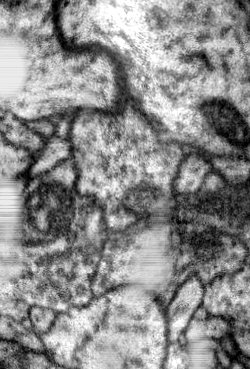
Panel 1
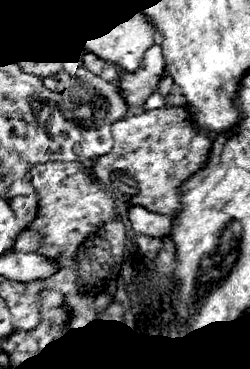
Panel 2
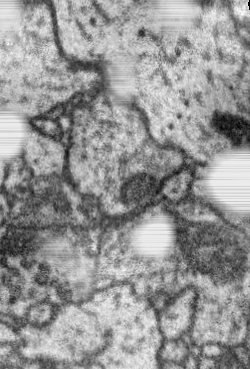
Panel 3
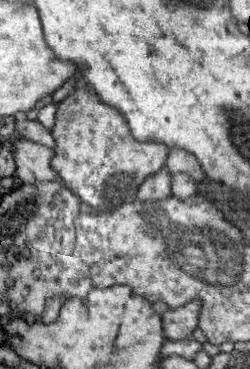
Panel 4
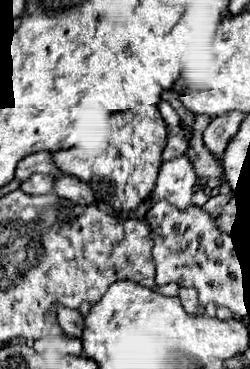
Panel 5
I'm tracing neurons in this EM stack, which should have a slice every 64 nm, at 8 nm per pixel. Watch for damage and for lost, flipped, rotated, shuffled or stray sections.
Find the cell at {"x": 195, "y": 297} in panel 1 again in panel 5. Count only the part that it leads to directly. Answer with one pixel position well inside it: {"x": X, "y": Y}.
{"x": 70, "y": 323}

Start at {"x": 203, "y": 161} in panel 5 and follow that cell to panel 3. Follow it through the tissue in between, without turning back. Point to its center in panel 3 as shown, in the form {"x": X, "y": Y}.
{"x": 19, "y": 173}

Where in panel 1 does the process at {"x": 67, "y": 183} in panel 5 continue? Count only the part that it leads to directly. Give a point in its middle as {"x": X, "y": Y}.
{"x": 192, "y": 176}

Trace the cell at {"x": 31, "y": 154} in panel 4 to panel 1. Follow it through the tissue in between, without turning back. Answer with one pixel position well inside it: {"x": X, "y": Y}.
{"x": 16, "y": 132}

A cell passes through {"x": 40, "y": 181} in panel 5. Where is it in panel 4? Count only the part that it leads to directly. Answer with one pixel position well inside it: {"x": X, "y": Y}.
{"x": 182, "y": 186}

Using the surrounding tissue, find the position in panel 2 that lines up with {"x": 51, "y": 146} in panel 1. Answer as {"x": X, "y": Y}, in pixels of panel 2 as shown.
{"x": 146, "y": 94}

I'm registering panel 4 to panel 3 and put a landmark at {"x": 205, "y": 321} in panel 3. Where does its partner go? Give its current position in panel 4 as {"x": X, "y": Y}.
{"x": 222, "y": 322}

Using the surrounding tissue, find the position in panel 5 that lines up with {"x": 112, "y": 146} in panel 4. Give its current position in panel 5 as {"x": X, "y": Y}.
{"x": 112, "y": 148}

